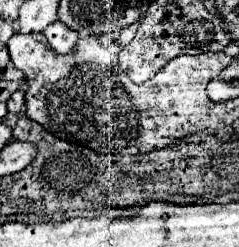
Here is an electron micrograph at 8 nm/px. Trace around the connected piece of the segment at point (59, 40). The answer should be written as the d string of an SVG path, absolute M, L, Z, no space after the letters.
M50 24L44 30L44 36L58 54L72 52L78 42L78 34L74 34L74 30L70 30L66 24Z

